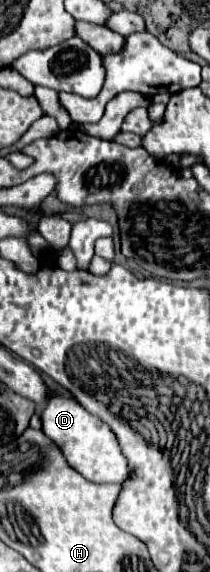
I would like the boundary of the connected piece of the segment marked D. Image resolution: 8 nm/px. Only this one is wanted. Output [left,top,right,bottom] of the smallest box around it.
[41,394,127,484]

